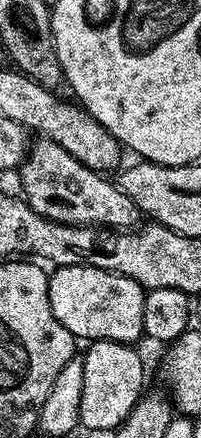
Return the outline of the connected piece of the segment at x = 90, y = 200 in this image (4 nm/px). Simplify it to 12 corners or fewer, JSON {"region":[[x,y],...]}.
{"region":[[37,138],[18,168],[34,213],[117,230],[141,224],[111,178]]}

